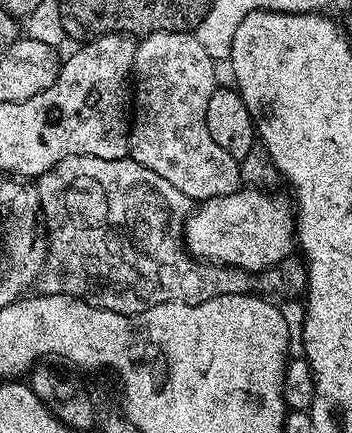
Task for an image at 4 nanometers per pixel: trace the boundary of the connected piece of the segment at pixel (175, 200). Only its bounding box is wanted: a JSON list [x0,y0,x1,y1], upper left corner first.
[35,154,308,314]

